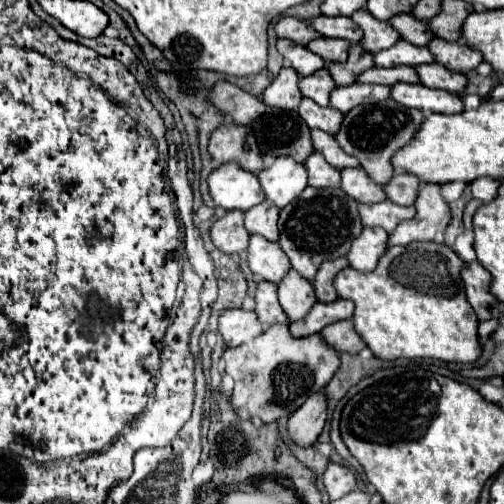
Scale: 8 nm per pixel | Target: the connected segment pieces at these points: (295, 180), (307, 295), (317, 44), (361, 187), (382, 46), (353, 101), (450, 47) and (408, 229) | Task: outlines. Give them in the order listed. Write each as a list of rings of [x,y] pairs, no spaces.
[[[288,156],[276,158],[270,168],[258,174],[258,178],[266,192],[266,198],[280,208],[290,204],[290,200],[308,186],[306,166]]]
[[[290,270],[288,276],[278,284],[278,298],[292,322],[304,318],[318,300],[312,282],[308,282],[296,270]]]
[[[316,38],[308,44],[308,48],[322,56],[326,62],[346,62],[348,58],[348,46],[350,42],[338,40],[338,38]]]
[[[362,166],[344,168],[340,186],[342,186],[342,190],[346,190],[346,194],[350,194],[358,202],[382,202],[382,200],[386,200],[384,188],[380,184],[372,182],[370,176],[366,174],[366,170],[362,170]]]
[[[358,10],[352,14],[352,20],[364,30],[362,46],[370,52],[380,52],[390,48],[400,40],[400,34],[390,26],[390,22],[382,22],[374,18],[368,10]]]
[[[354,82],[350,86],[338,86],[332,96],[330,96],[330,106],[338,108],[340,112],[350,112],[354,106],[360,104],[370,104],[370,102],[380,102],[390,98],[390,86],[380,86],[380,84],[360,84]]]
[[[434,38],[428,44],[428,48],[436,56],[436,62],[444,64],[448,70],[462,72],[462,74],[476,70],[478,64],[484,60],[478,50],[470,48],[464,42],[444,42],[440,38]]]
[[[422,184],[416,198],[416,216],[402,222],[390,234],[390,246],[406,246],[414,240],[434,240],[438,232],[444,232],[450,224],[450,208],[440,194],[440,184]]]

